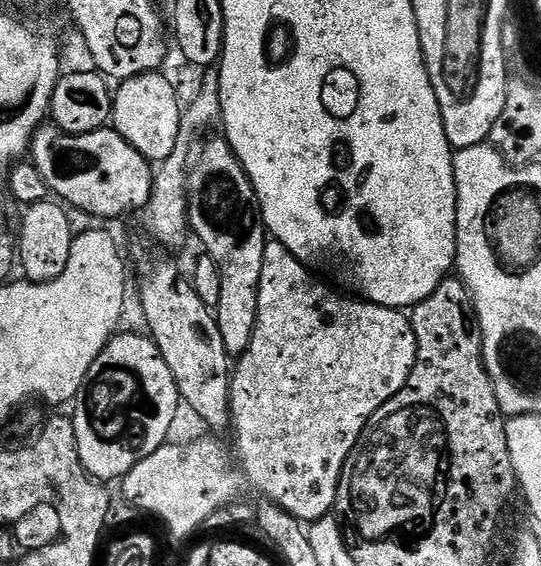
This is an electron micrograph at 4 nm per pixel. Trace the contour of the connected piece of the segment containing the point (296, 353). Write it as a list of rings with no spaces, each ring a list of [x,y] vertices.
[[[275,240],[265,241],[262,252],[262,280],[258,288],[258,320],[254,324],[254,336],[246,348],[246,352],[235,359],[231,371],[229,388],[229,408],[231,410],[231,433],[236,433],[236,458],[240,461],[240,470],[244,478],[262,494],[267,501],[281,506],[290,516],[294,516],[302,524],[317,522],[319,518],[327,518],[336,510],[338,484],[344,471],[350,452],[358,444],[370,416],[386,404],[398,392],[402,392],[410,380],[410,372],[416,363],[416,333],[412,327],[411,317],[407,313],[390,306],[379,306],[356,296],[343,298],[335,294],[328,286],[323,286],[321,279],[308,267],[303,266],[284,245]]]

